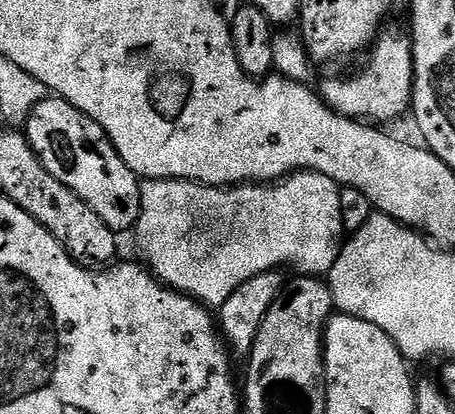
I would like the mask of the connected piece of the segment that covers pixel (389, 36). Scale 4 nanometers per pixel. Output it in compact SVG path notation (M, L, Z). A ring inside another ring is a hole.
M382 27L364 57L365 65L354 76L329 76L319 87L319 95L332 112L349 120L389 126L392 120L410 111L413 103L413 42L397 28Z

